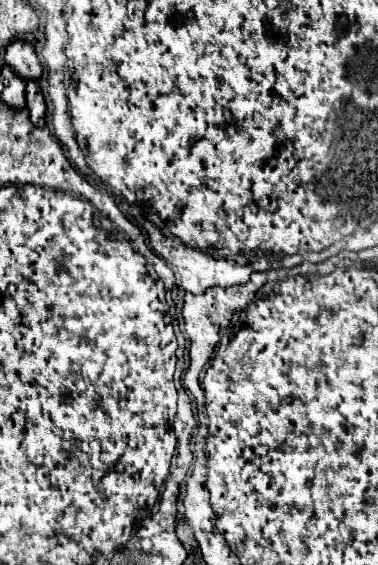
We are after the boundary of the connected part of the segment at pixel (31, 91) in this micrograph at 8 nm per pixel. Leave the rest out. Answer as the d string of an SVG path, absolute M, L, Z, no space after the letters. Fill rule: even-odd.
M26 83L26 107L30 111L30 119L36 127L44 127L44 115L46 115L46 103L42 97L42 91L38 83Z

